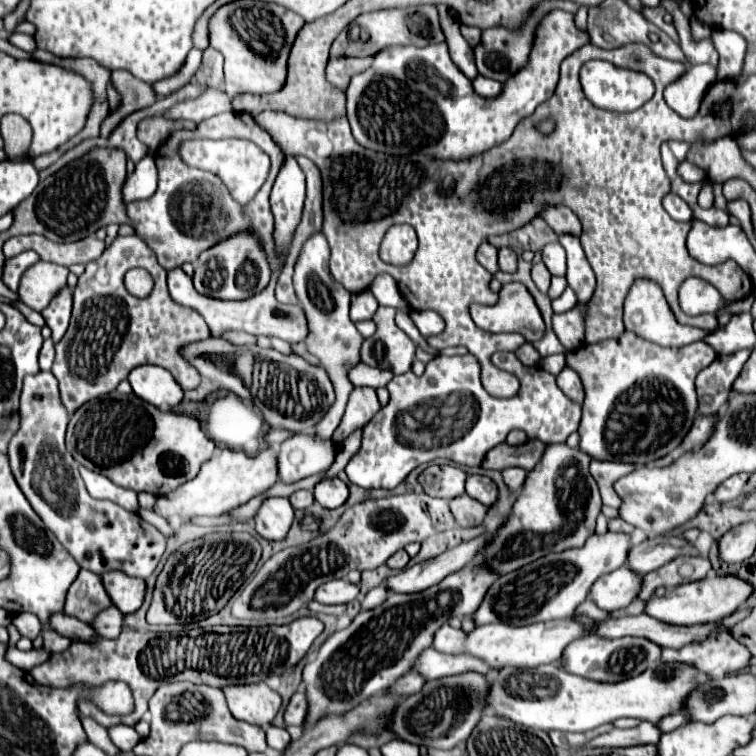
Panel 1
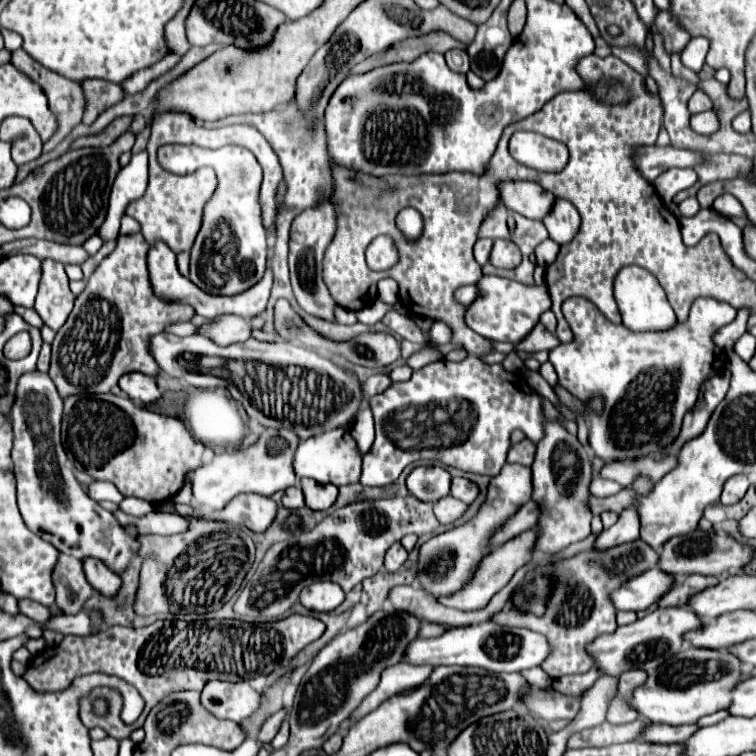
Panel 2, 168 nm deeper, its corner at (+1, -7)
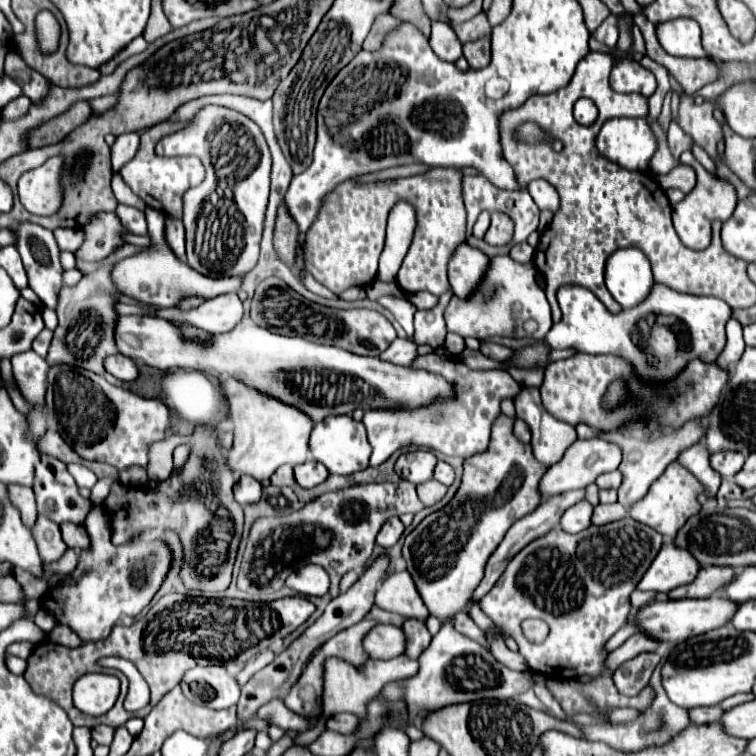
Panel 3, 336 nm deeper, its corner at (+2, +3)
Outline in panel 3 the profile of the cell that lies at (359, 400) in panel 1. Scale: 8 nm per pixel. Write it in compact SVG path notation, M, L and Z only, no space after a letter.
M397 338L379 358L399 364L399 366L409 366L417 358L417 344L409 338L405 338L405 340Z

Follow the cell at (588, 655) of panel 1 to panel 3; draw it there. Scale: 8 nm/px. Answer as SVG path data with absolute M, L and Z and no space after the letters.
M709 596L703 600L667 600L667 602L653 602L639 610L637 622L639 630L649 632L653 638L661 642L683 642L689 636L699 636L703 632L721 628L723 624L731 622L737 612L737 602L725 600L721 596Z

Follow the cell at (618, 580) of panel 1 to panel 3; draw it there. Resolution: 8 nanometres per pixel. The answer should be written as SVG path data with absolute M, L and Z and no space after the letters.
M665 542L653 560L651 568L639 582L639 590L671 592L671 588L689 584L695 580L701 564L685 548L675 548L675 542Z

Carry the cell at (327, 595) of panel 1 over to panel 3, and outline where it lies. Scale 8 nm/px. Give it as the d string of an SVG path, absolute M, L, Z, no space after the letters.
M305 564L289 574L285 586L303 596L323 596L329 590L329 576L323 568L315 564Z

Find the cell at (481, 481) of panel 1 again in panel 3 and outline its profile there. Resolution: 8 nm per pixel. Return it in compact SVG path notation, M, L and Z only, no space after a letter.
M437 462L433 476L435 476L435 480L439 480L445 486L453 484L453 468L447 462Z

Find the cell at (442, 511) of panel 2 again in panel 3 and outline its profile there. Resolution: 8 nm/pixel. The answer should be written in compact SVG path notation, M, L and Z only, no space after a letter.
M427 480L425 484L419 484L417 486L417 496L419 496L419 500L425 504L425 506L433 506L433 504L437 504L443 496L445 496L445 492L447 492L447 486L443 486L443 484L439 484L437 480Z

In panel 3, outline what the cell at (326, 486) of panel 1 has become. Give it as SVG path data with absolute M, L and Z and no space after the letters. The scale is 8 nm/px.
M315 460L295 466L295 480L297 480L297 484L303 486L303 488L315 488L315 486L321 484L327 476L329 476L327 468L323 468L323 464L321 464L321 462L315 462Z

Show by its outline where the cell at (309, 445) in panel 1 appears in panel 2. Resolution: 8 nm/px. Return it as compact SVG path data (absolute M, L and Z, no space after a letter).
M344 426L344 428L334 428L330 432L312 436L308 440L302 440L294 454L294 472L298 478L314 478L320 484L330 482L334 486L342 486L342 484L358 482L360 462L362 462L362 456L358 454L356 442L350 436L350 428Z

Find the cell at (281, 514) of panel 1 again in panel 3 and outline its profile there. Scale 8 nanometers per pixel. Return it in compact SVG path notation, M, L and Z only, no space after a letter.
M241 476L239 482L235 484L233 492L235 492L235 500L237 500L241 506L253 504L253 502L259 500L259 496L261 496L261 484L259 484L255 478L251 478L251 476Z

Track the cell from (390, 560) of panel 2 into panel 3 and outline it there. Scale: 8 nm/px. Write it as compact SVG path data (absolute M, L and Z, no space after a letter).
M391 516L391 518L383 524L383 528L379 530L379 534L377 534L377 544L383 546L383 548L391 548L391 546L399 540L399 536L403 534L403 530L405 530L405 526L401 524L401 520L399 520L397 516Z

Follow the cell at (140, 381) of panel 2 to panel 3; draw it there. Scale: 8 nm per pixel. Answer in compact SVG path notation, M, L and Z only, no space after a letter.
M113 354L113 356L107 356L105 362L103 362L105 370L109 374L113 374L115 378L123 380L123 382L129 382L129 380L135 380L139 376L139 370L135 366L135 362L127 356L121 356L121 354Z

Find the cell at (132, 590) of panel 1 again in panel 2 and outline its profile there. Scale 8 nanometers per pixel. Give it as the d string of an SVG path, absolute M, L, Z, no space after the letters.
M88 558L88 562L84 562L84 574L92 588L104 594L106 598L114 598L122 588L122 578L108 570L108 566L104 566L96 558Z

